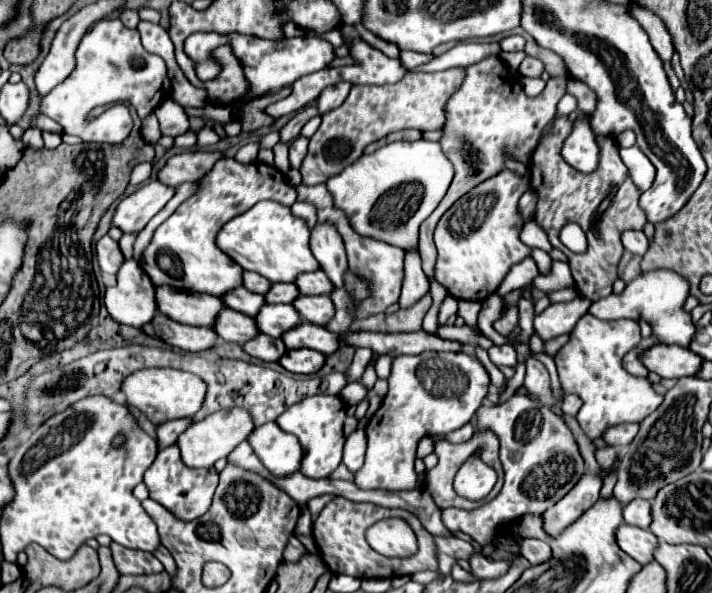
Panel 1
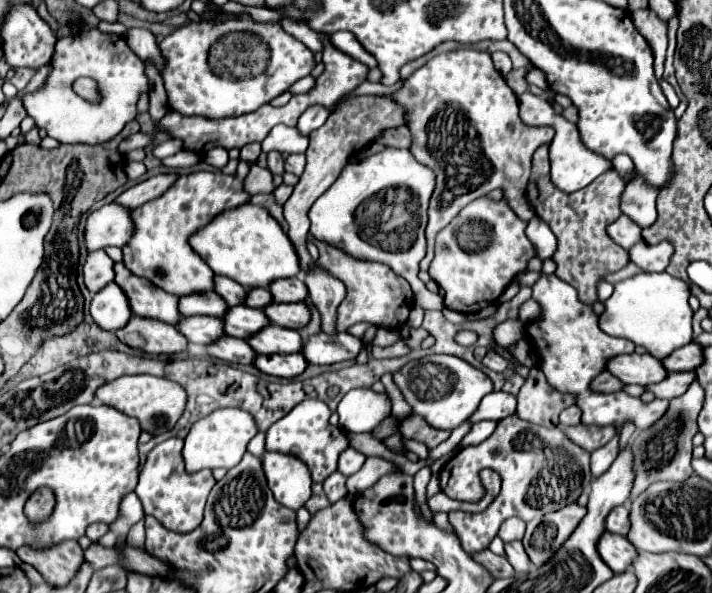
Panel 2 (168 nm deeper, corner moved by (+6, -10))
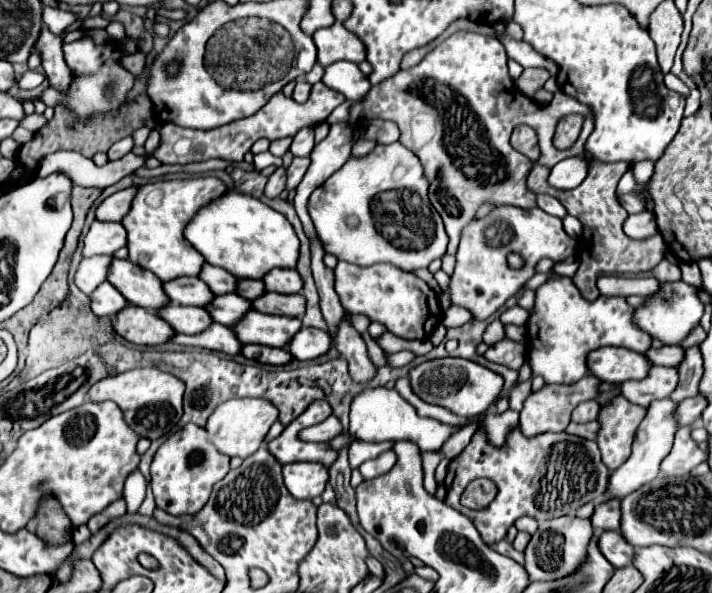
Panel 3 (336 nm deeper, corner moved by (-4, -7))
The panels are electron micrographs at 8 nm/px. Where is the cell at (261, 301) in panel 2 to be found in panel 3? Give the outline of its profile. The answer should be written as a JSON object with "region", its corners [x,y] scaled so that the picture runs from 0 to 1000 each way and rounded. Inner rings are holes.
{"region":[[[337,472],[334,476],[334,496],[346,506],[360,506],[362,499],[374,496],[374,486],[368,482],[368,472]]]}

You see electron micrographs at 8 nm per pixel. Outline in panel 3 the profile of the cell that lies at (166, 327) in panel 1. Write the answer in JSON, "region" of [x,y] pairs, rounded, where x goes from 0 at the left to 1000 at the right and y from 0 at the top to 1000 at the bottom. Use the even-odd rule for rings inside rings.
{"region":[[[180,516],[163,530],[160,556],[185,580],[219,583],[239,577],[247,560],[213,523],[199,523],[194,516]]]}

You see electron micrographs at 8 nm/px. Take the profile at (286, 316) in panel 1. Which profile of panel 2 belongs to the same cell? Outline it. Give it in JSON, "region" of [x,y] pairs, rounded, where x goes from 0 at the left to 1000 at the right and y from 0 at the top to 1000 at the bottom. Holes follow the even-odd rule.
{"region":[[[331,514],[331,518],[320,518],[312,545],[317,565],[348,572],[348,565],[357,565],[360,558],[365,558],[365,551],[376,548],[376,535],[368,531],[365,521]]]}

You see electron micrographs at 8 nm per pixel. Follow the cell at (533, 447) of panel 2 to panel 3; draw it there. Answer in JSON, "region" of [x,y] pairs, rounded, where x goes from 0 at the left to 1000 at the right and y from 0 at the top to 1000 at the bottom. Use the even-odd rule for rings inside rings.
{"region":[[[722,722],[711,742],[711,755],[694,755],[691,749],[683,749],[683,735],[677,735],[677,728],[669,728],[649,766],[629,782],[624,809],[629,833],[624,847],[657,870],[683,917],[697,917],[730,870],[747,870],[758,880],[789,867],[806,867],[815,853],[851,830],[854,803],[857,796],[843,776],[840,749],[831,742],[801,735],[795,728],[764,728],[742,739],[733,735],[730,722]],[[649,806],[688,806],[699,813],[697,843],[680,860],[652,857],[646,850]],[[750,806],[753,823],[747,823]]]}

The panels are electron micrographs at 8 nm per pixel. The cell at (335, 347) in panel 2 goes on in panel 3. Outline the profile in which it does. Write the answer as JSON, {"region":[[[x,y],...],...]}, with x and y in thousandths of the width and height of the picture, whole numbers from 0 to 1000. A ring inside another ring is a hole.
{"region":[[[424,553],[407,577],[404,590],[416,607],[441,607],[458,597],[466,583],[466,567],[447,553]]]}

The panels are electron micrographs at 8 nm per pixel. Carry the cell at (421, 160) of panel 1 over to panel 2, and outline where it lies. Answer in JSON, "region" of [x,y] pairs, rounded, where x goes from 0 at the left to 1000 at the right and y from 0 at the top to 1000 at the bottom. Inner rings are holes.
{"region":[[[539,251],[480,285],[469,312],[435,349],[435,393],[444,406],[461,410],[492,433],[548,447],[553,460],[565,464],[579,481],[581,511],[587,518],[618,524],[624,521],[621,501],[604,494],[587,470],[587,447],[598,430],[598,356],[610,312],[612,298],[607,295],[607,285],[584,275],[573,251]],[[514,346],[520,346],[520,406],[508,396],[508,369],[503,369],[503,356],[517,356]]]}

